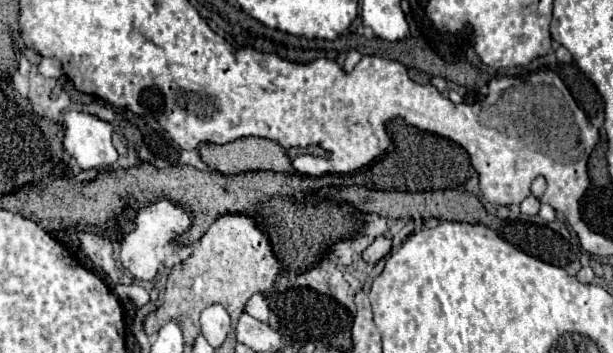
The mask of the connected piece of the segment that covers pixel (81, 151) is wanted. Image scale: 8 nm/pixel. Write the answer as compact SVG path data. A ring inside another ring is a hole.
M72 110L64 114L64 126L64 148L76 158L80 168L100 168L118 160L112 144L112 126L108 122Z

